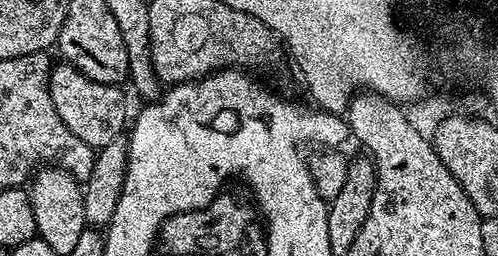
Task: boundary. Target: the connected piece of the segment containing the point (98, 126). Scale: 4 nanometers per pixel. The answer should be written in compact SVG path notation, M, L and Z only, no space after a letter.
M66 62L56 63L51 70L51 97L61 122L65 122L78 143L92 150L100 150L124 135L129 116L127 120L127 100L123 90L113 84L93 82Z

